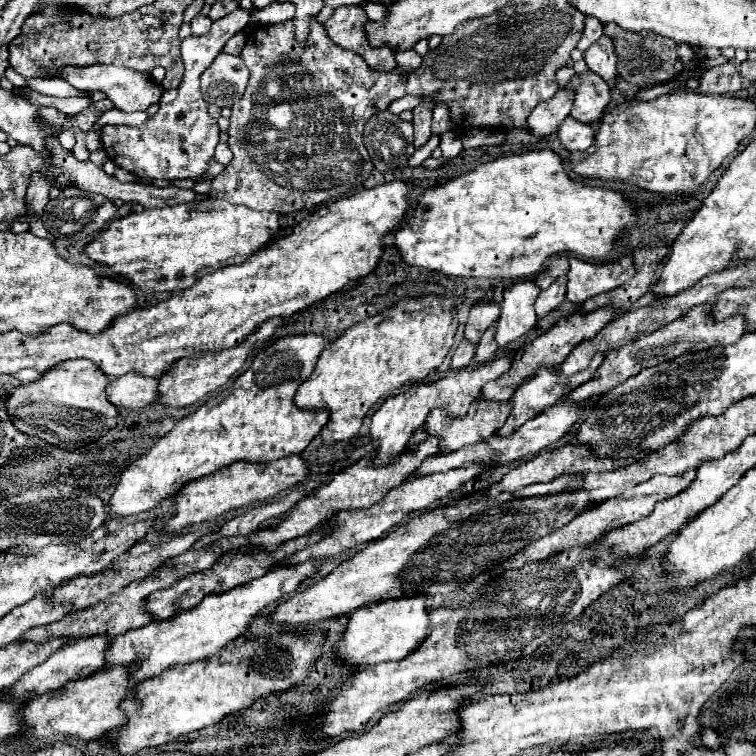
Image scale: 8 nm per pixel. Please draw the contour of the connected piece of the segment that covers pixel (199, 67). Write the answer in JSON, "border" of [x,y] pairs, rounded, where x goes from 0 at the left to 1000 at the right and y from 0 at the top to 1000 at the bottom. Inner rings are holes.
{"border":[[[315,11],[312,16],[286,26],[275,45],[270,48],[249,48],[241,56],[241,79],[246,87],[243,103],[235,116],[220,119],[212,130],[212,146],[198,153],[196,164],[188,169],[172,169],[172,167],[151,167],[140,164],[135,169],[135,193],[146,212],[180,230],[183,235],[257,235],[262,238],[272,222],[275,214],[283,206],[283,196],[288,190],[288,164],[275,151],[275,138],[270,135],[265,124],[265,98],[275,90],[278,82],[294,69],[296,58],[317,42],[331,29],[331,13]]]}

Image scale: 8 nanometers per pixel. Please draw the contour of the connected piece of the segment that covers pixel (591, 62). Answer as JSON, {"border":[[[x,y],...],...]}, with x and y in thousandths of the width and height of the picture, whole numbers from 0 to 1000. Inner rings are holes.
{"border":[[[796,48],[794,56],[786,56],[772,69],[772,79],[783,95],[794,98],[804,108],[807,116],[817,114],[817,87],[815,87],[817,82],[815,82],[815,69],[812,69],[810,53]]]}

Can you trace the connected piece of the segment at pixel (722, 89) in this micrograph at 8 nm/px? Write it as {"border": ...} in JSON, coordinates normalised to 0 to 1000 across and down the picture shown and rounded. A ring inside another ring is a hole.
{"border":[[[960,82],[955,87],[937,90],[926,106],[923,106],[923,122],[926,124],[968,124],[979,119],[979,95],[974,93],[971,82]]]}

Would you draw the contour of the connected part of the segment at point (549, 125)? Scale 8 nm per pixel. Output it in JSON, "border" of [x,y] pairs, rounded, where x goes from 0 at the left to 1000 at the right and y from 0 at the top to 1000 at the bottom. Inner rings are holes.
{"border":[[[741,116],[728,132],[714,135],[698,153],[698,169],[709,180],[725,180],[738,172],[743,159],[754,151],[759,122]]]}

